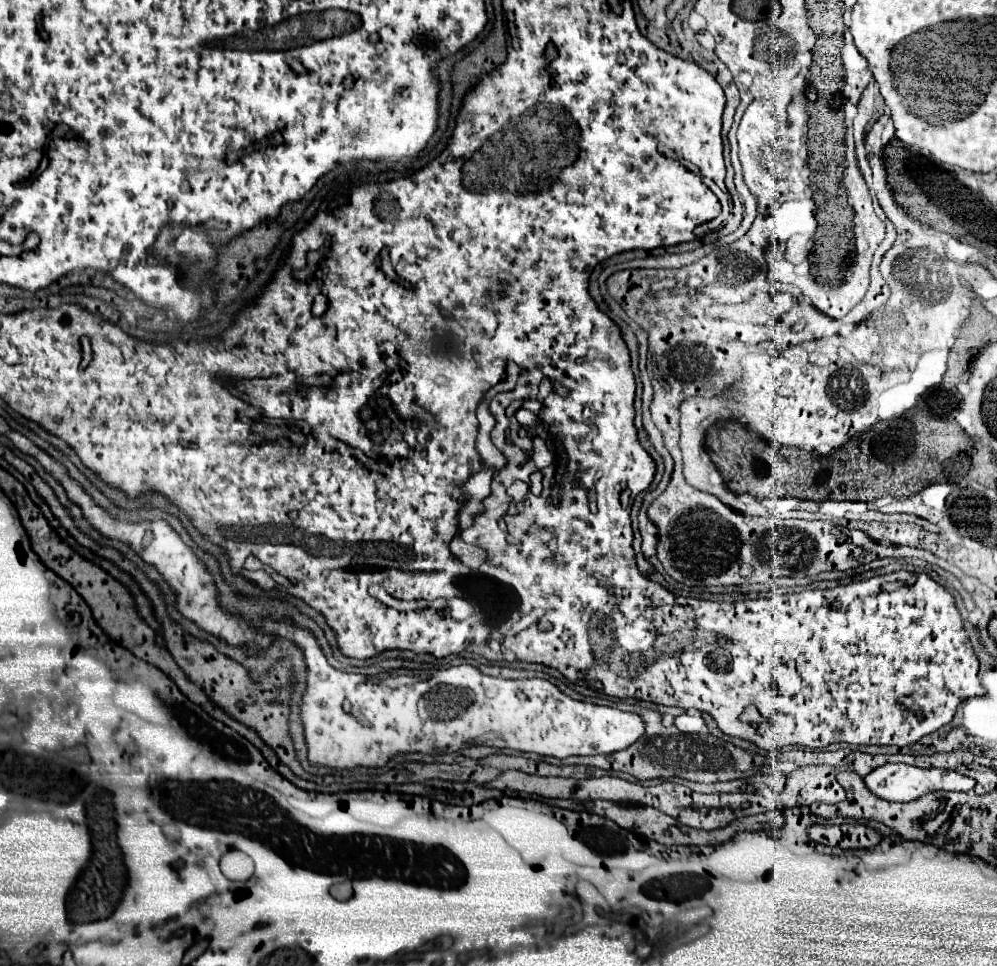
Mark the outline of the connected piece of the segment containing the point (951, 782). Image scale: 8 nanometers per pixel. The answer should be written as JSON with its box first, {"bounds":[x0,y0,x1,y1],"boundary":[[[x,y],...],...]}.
{"bounds":[863,764,975,802],"boundary":[[[885,764],[885,766],[879,766],[871,774],[867,774],[863,780],[865,780],[867,788],[875,796],[879,796],[883,800],[889,800],[889,802],[911,802],[911,800],[917,800],[923,794],[937,792],[937,790],[969,792],[975,786],[975,780],[973,778],[961,776],[959,772],[941,770],[941,768],[929,768],[929,770],[925,770],[925,768],[909,766],[909,764]]]}

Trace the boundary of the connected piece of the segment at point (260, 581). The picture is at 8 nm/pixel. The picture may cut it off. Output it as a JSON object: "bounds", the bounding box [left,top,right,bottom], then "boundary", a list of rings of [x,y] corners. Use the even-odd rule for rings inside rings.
{"bounds":[243,572,275,590],"boundary":[[[247,572],[247,574],[243,574],[243,578],[247,578],[249,582],[255,582],[263,590],[271,590],[275,586],[275,582],[265,572]]]}

